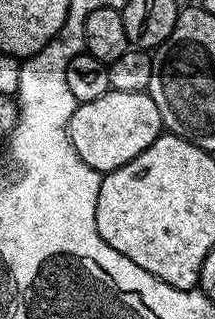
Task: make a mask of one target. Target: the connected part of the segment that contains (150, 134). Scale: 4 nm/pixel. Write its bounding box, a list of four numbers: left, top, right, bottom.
[68,89,165,173]

